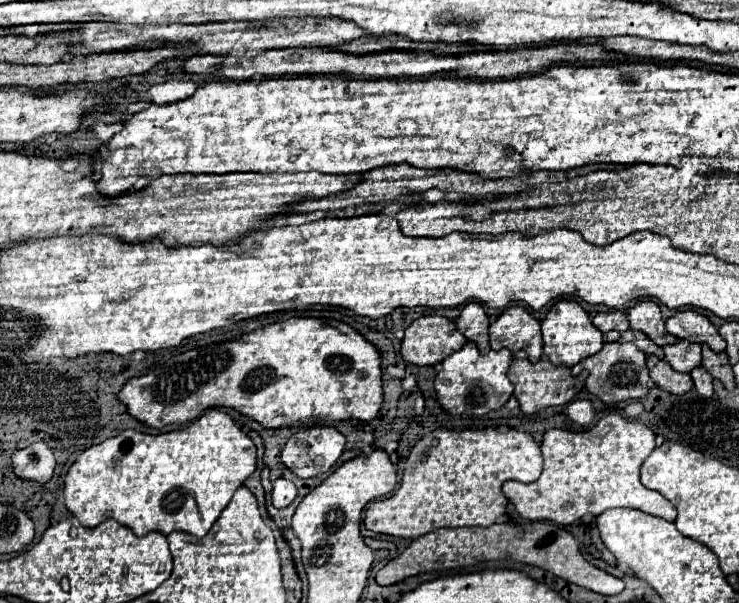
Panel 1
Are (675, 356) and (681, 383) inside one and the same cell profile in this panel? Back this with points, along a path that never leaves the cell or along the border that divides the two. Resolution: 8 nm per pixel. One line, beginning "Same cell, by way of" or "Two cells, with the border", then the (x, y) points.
Two cells, with the border (663, 359), (666, 362), (668, 362), (668, 364), (670, 364), (670, 366), (674, 370), (676, 370), (676, 372), (690, 373)

